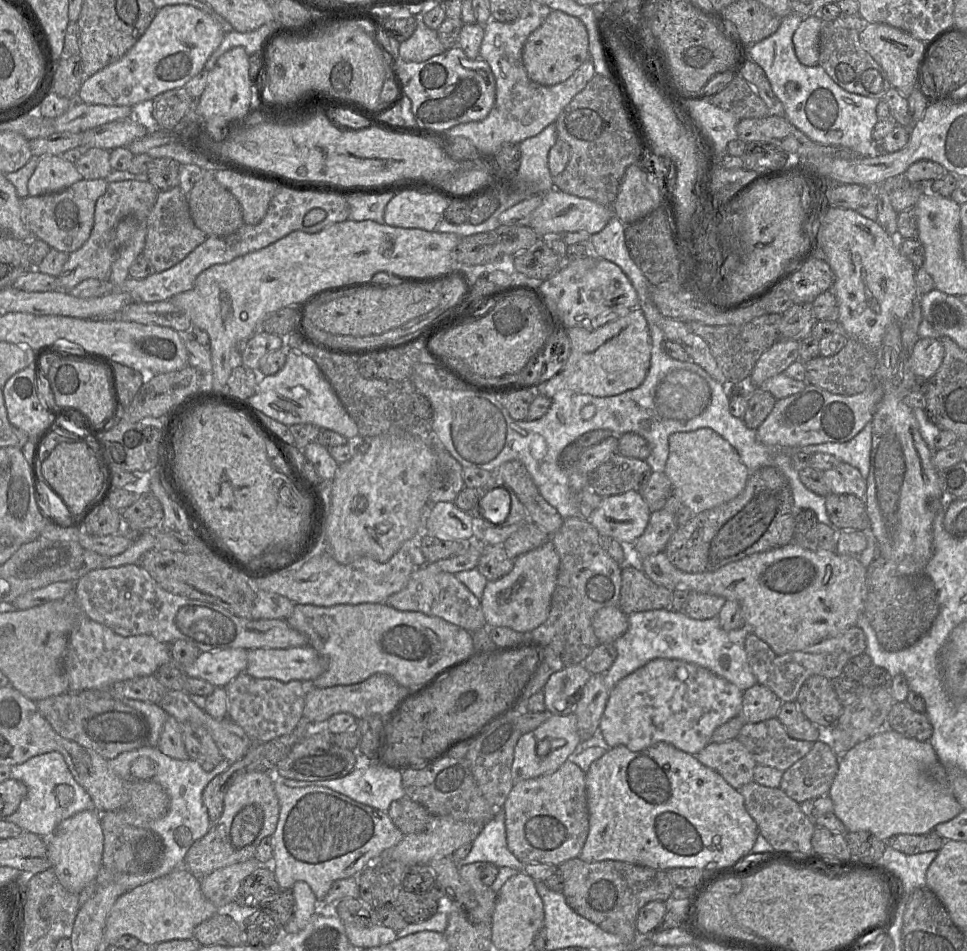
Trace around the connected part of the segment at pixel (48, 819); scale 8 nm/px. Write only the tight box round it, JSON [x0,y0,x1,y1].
[3,751,96,838]

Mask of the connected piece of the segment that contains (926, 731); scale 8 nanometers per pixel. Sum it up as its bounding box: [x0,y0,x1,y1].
[886,701,933,741]

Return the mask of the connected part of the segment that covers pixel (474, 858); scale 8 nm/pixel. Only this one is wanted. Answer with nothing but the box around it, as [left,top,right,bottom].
[456,809,524,873]

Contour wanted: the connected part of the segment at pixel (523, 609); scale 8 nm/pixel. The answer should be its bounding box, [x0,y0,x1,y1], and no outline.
[480,540,559,634]

